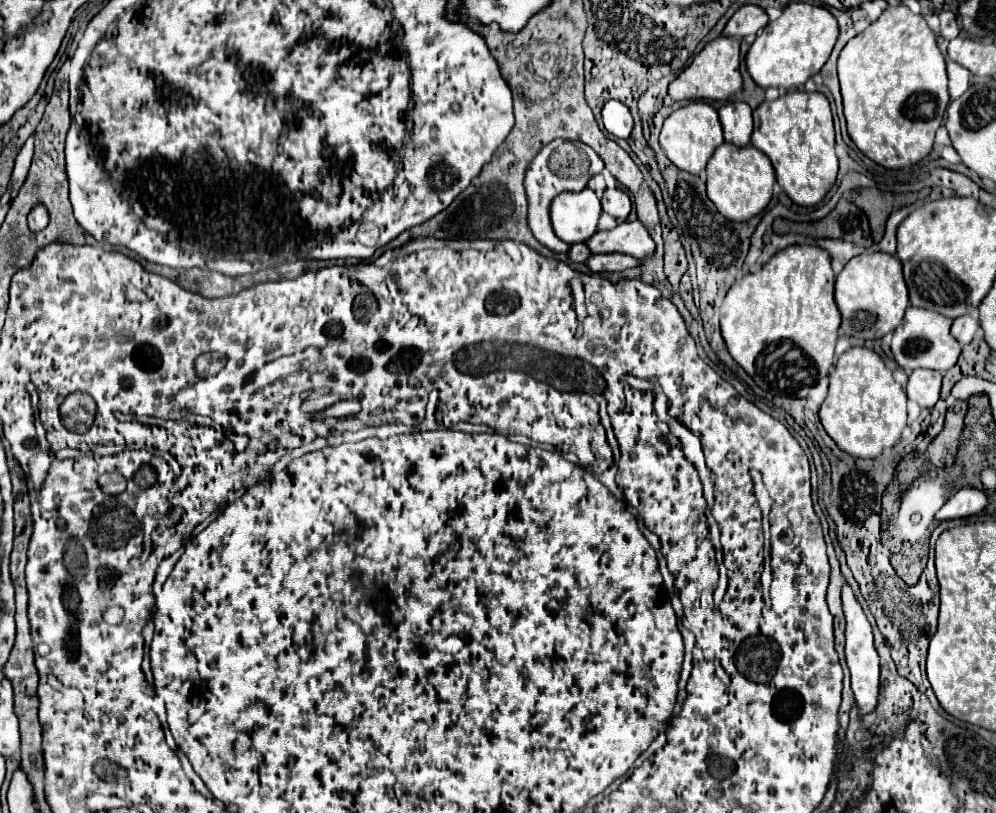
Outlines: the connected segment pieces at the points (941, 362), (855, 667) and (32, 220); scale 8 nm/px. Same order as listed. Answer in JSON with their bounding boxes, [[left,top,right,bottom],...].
[[890,306,962,374],[842,584,880,716],[28,206,48,232]]

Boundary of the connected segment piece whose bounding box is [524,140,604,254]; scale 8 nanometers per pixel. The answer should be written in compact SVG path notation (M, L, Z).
M552 140L548 142L530 162L526 176L524 176L524 188L526 188L526 198L528 198L528 226L534 234L534 238L550 248L552 252L558 254L566 254L568 252L568 244L562 242L550 224L550 202L554 196L558 196L564 190L572 190L572 192L580 192L586 188L588 180L604 170L604 162L600 160L600 156L586 146L584 142L574 142L574 140Z

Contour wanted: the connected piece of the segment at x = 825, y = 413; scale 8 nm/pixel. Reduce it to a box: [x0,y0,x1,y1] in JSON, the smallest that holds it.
[818,348,906,458]

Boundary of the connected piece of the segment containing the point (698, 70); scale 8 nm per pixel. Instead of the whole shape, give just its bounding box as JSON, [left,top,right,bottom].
[668,36,742,100]

